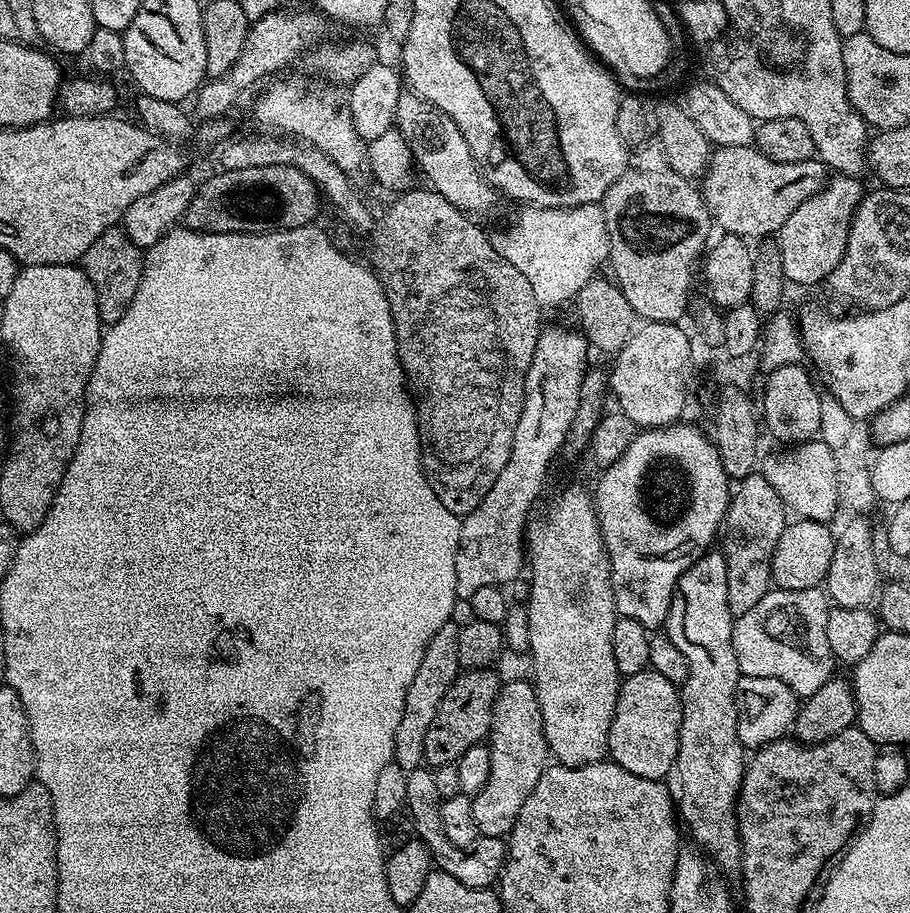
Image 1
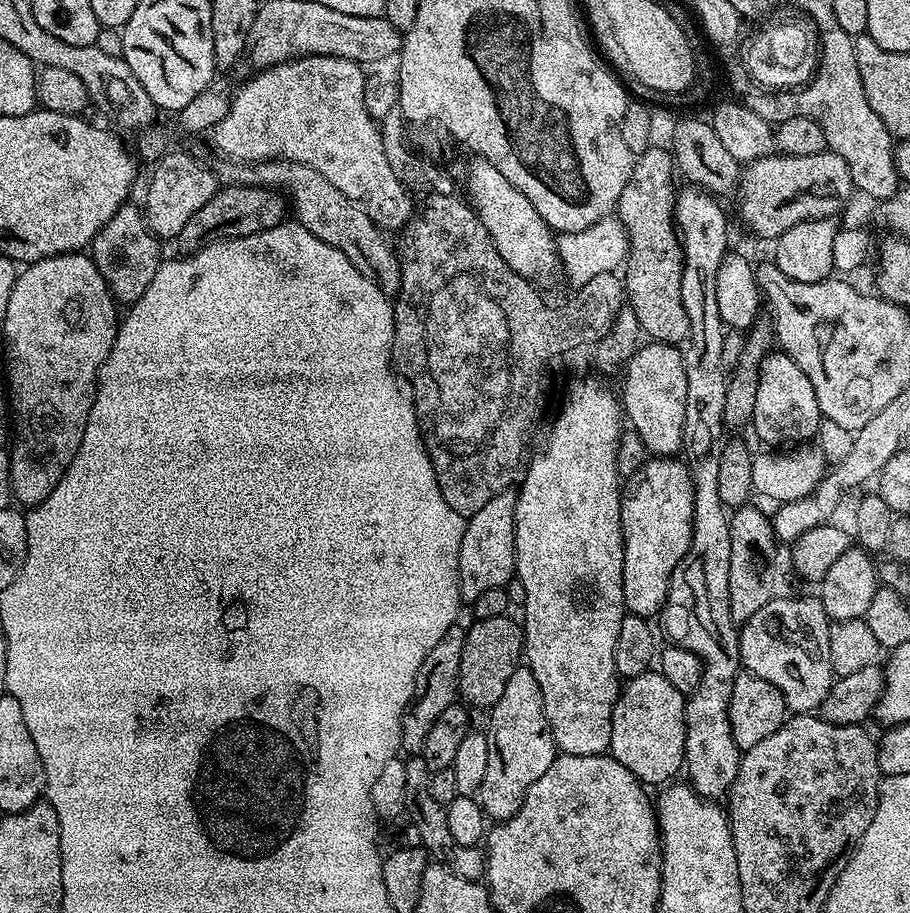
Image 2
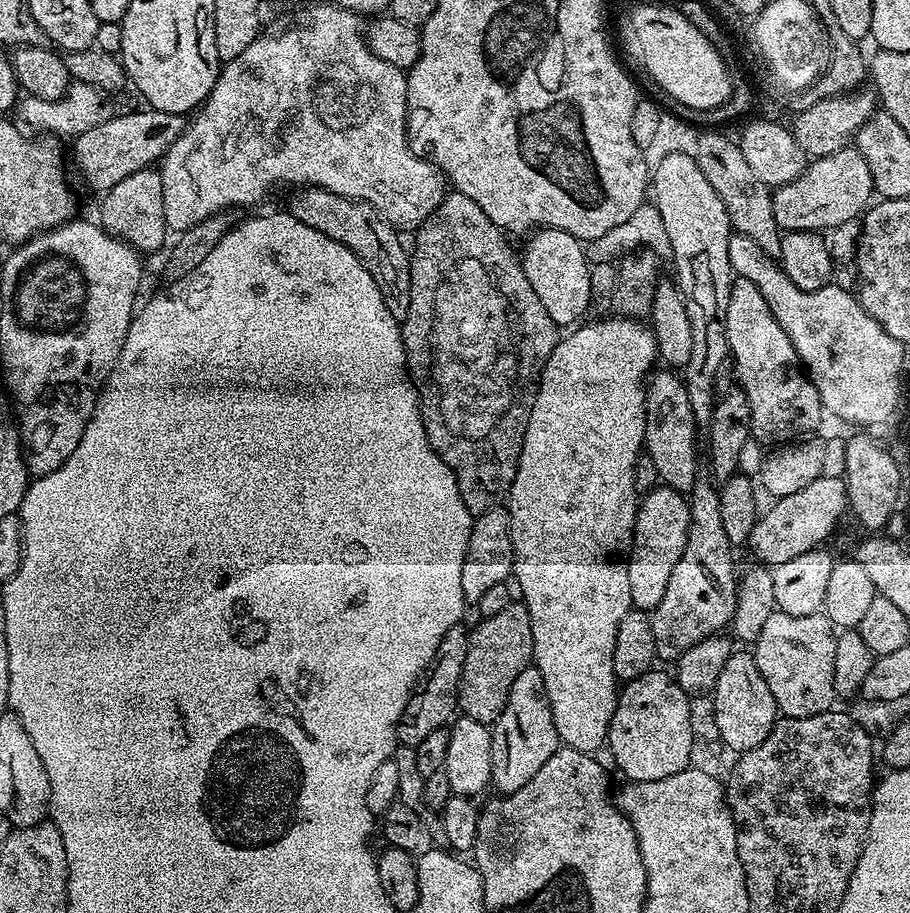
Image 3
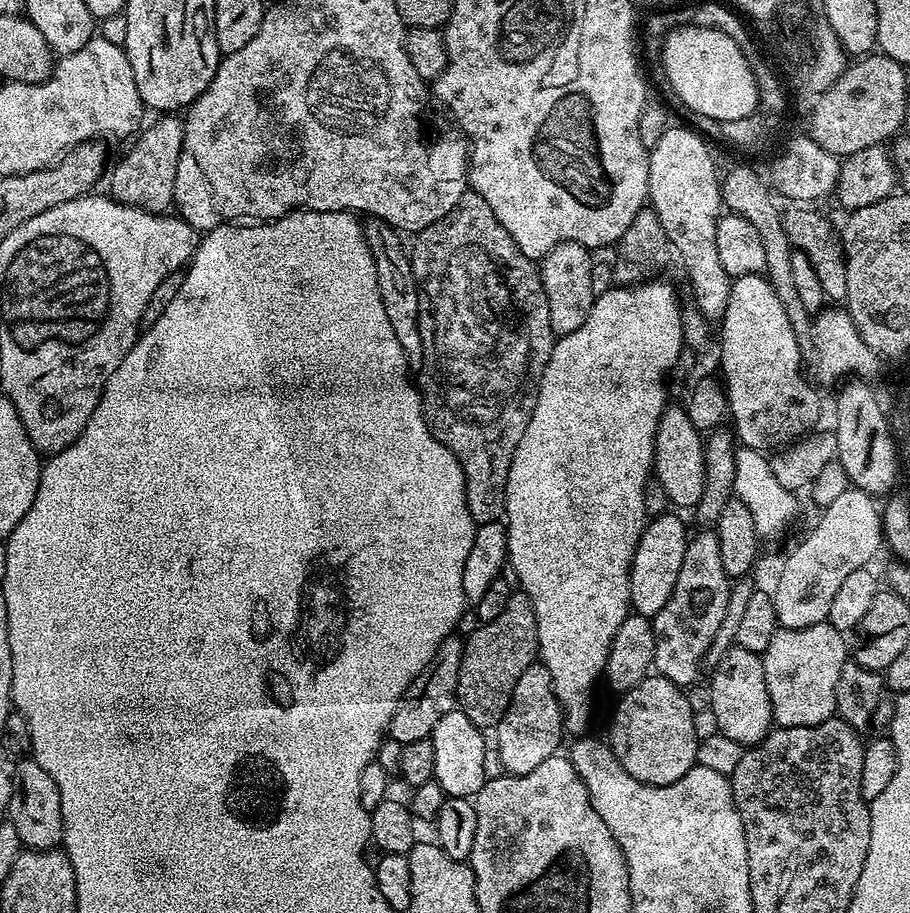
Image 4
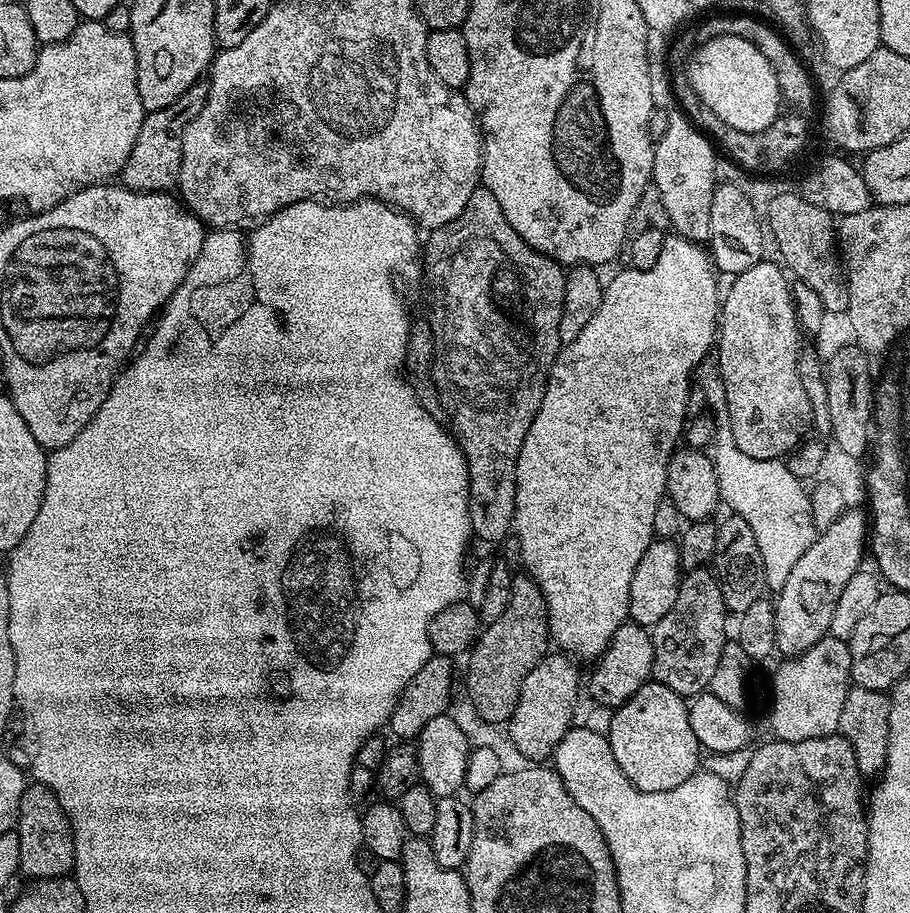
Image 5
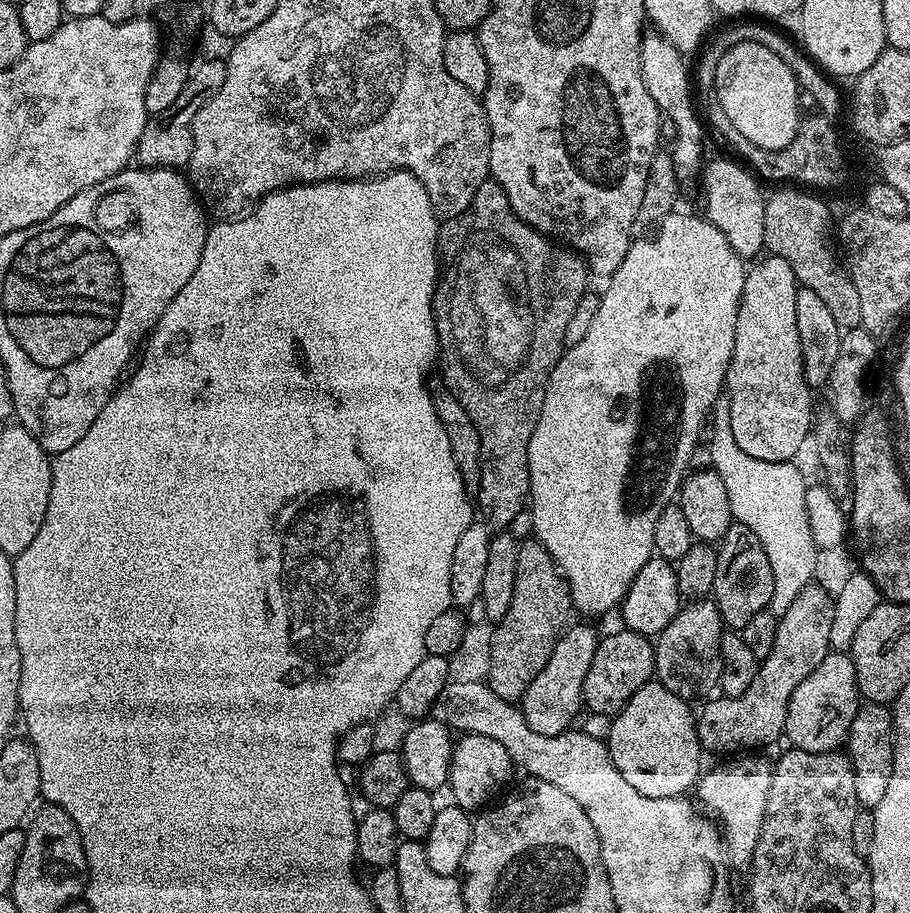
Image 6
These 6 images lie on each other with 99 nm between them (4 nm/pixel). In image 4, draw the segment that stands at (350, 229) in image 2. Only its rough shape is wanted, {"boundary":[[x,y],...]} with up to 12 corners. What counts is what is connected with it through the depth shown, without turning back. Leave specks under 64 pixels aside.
{"boundary":[[363,221],[378,294],[408,367],[424,361],[416,285],[401,233]]}

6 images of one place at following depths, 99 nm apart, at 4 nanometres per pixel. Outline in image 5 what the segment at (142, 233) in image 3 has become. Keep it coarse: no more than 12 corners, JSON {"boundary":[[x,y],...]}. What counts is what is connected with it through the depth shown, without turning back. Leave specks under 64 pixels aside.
{"boundary":[[197,82],[145,115],[122,184],[135,192],[177,187],[182,138],[206,106]]}

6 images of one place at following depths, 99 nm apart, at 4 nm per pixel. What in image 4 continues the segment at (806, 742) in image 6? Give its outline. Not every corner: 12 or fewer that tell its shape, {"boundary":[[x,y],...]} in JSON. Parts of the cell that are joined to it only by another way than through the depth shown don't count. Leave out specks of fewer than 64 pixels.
{"boundary":[[780,628],[762,655],[779,727],[833,719],[845,633]]}

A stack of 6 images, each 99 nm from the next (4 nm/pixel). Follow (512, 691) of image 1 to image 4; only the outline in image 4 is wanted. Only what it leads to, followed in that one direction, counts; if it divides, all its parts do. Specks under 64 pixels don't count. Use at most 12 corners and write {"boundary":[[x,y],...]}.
{"boundary":[[526,666],[494,752],[513,776],[561,751],[550,670]]}

